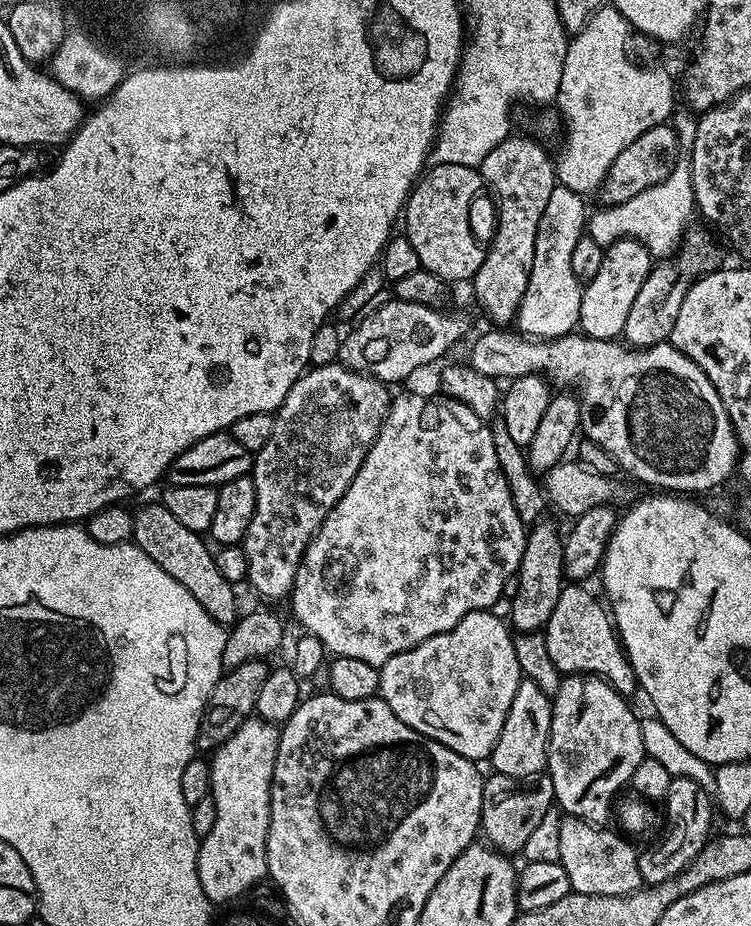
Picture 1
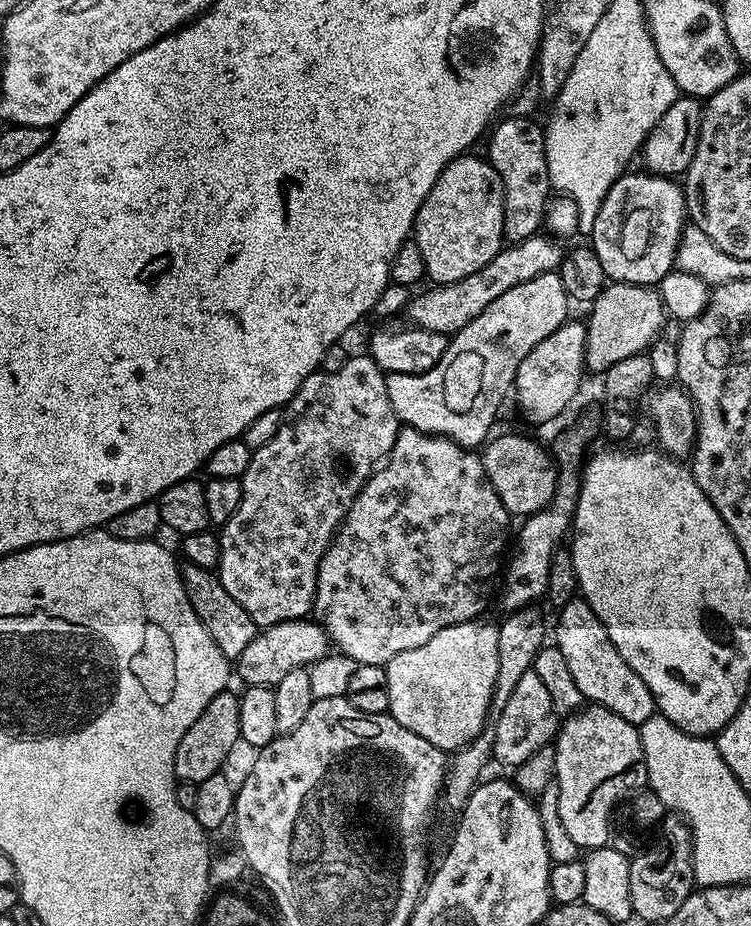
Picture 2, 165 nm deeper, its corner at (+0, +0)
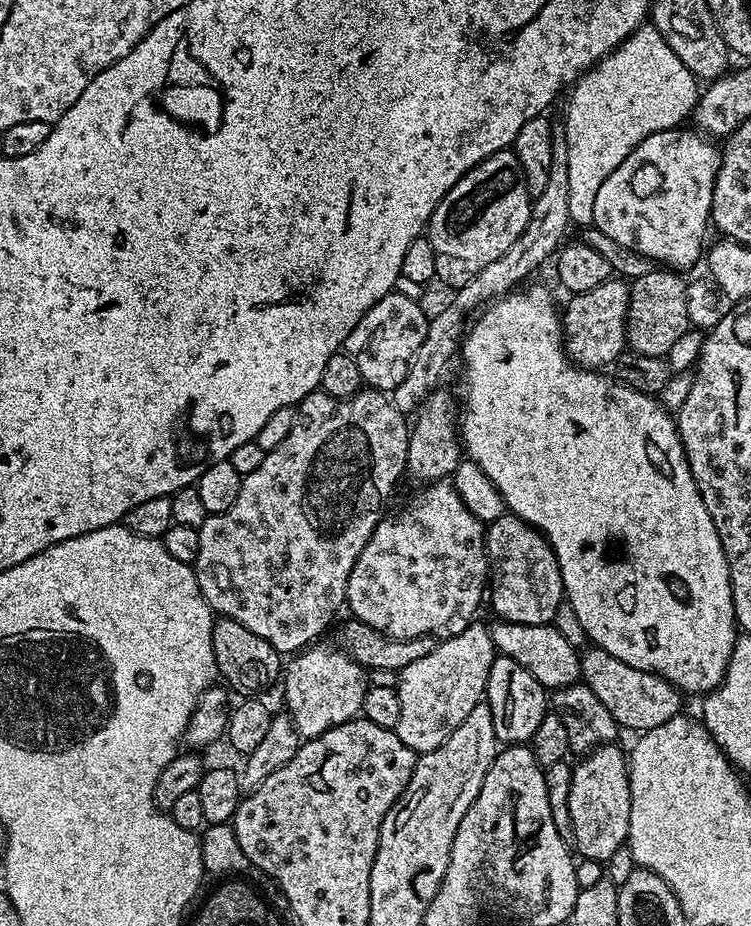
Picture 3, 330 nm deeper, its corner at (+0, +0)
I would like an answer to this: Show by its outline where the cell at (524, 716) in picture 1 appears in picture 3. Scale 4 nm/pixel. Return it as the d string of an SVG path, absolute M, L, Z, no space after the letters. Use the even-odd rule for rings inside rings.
M497 655L490 666L486 703L490 706L490 714L494 714L494 734L501 745L527 745L532 739L534 730L538 730L542 718L550 711L550 696L544 687L526 670L526 666L518 666L514 658Z

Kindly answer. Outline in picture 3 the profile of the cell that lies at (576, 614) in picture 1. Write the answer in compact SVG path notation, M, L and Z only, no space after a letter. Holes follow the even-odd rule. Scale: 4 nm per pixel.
M588 646L580 657L580 674L582 683L594 690L594 695L606 710L615 718L621 729L629 728L632 734L646 730L654 730L654 726L662 726L662 722L670 722L670 718L681 715L680 699L682 693L668 680L658 674L638 670L634 666L626 666L614 654L605 648Z

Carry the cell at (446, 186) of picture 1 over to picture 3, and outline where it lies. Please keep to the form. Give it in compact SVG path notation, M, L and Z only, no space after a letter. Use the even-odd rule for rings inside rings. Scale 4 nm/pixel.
M505 150L487 156L482 163L474 166L462 178L458 178L455 186L438 202L434 214L428 220L426 235L434 246L434 266L436 280L449 284L457 290L469 283L478 273L486 269L490 262L502 257L506 250L517 241L518 236L526 230L530 222L530 210L534 197L529 194L522 166L518 162L515 151Z

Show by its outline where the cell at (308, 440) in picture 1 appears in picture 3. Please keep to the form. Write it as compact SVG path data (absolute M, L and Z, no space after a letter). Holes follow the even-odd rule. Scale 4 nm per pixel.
M317 390L295 405L295 409L296 417L290 434L286 434L286 438L280 445L274 446L274 450L265 452L254 474L243 476L242 490L238 490L238 499L234 502L234 506L230 506L230 510L209 514L205 518L204 525L200 528L198 558L194 565L196 581L202 590L205 602L210 605L213 613L217 617L225 616L234 622L242 622L246 630L258 634L258 638L266 638L266 642L270 642L270 646L274 646L274 650L281 654L296 654L317 643L323 637L320 635L327 630L332 615L339 608L345 607L344 595L346 582L350 578L350 570L354 570L354 562L358 562L358 554L362 554L366 542L370 542L370 534L374 534L378 522L382 519L382 513L385 511L383 510L384 503L387 502L392 487L399 482L400 475L402 477L405 475L408 467L410 424L405 413L399 412L385 393L361 390L355 392L350 398L339 400Z

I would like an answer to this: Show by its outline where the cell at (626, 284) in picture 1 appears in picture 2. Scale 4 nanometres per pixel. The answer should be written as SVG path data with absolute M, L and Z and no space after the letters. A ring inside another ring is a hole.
M647 170L640 172L625 171L610 186L602 206L598 210L598 218L594 218L594 226L590 235L590 246L598 254L598 262L602 262L602 270L609 281L617 284L659 285L676 263L676 251L680 245L680 236L686 227L689 215L685 204L684 189L675 179L657 176Z

